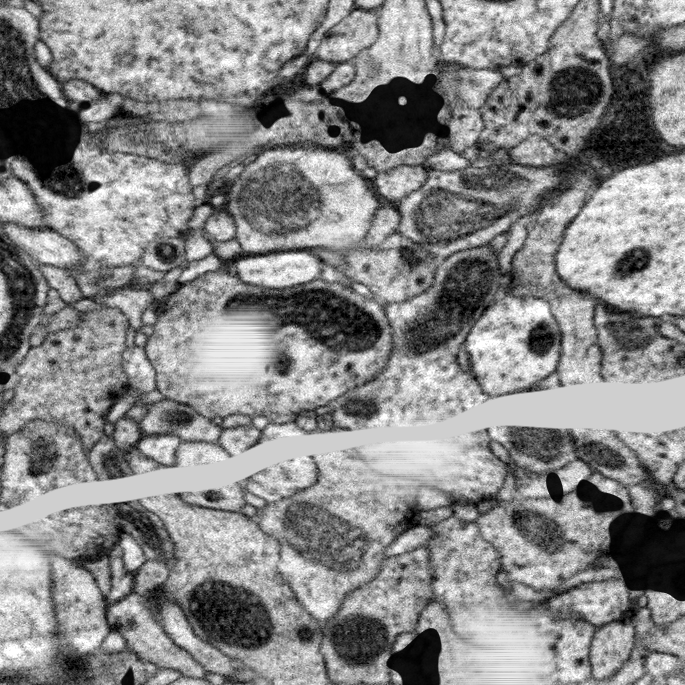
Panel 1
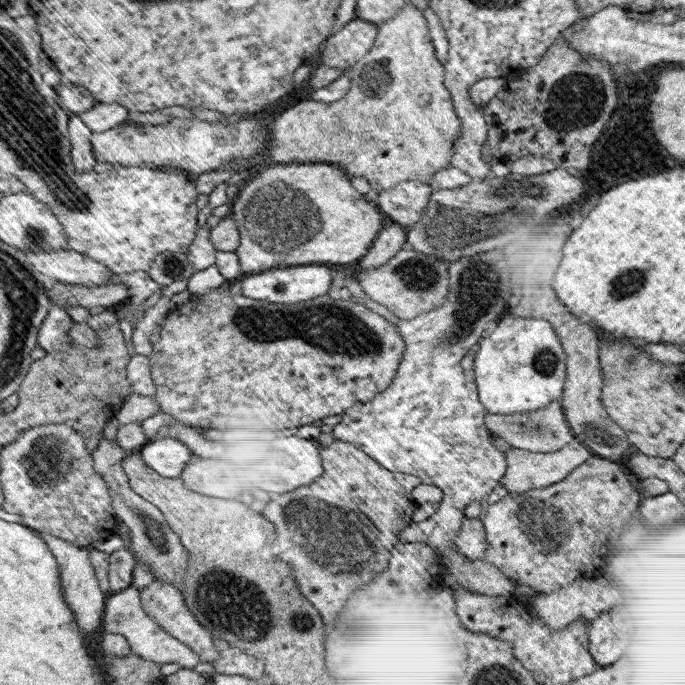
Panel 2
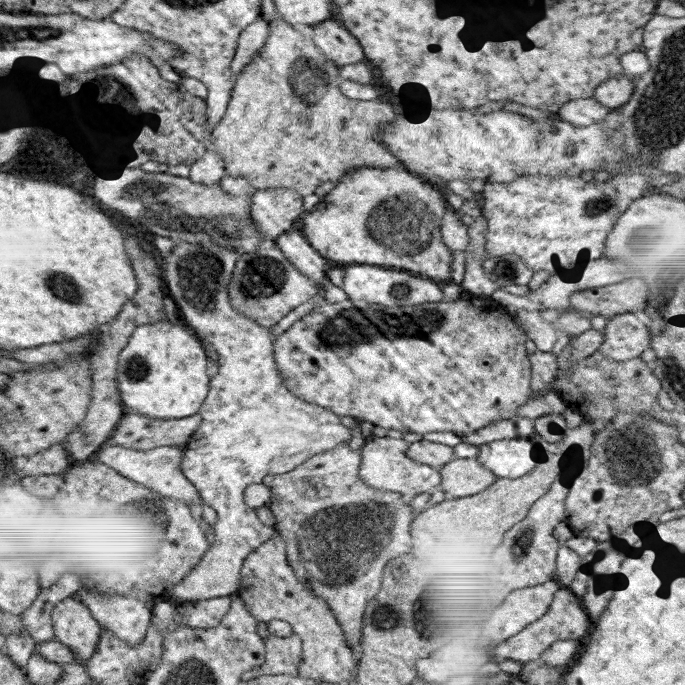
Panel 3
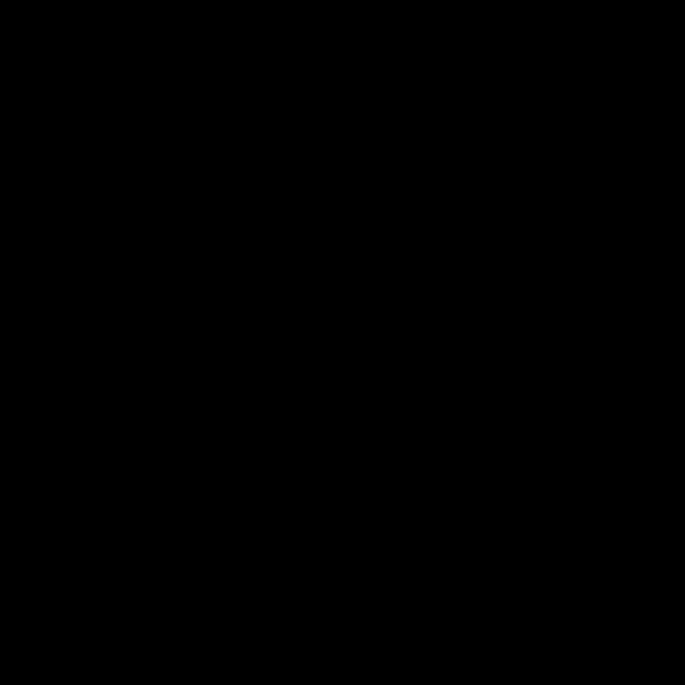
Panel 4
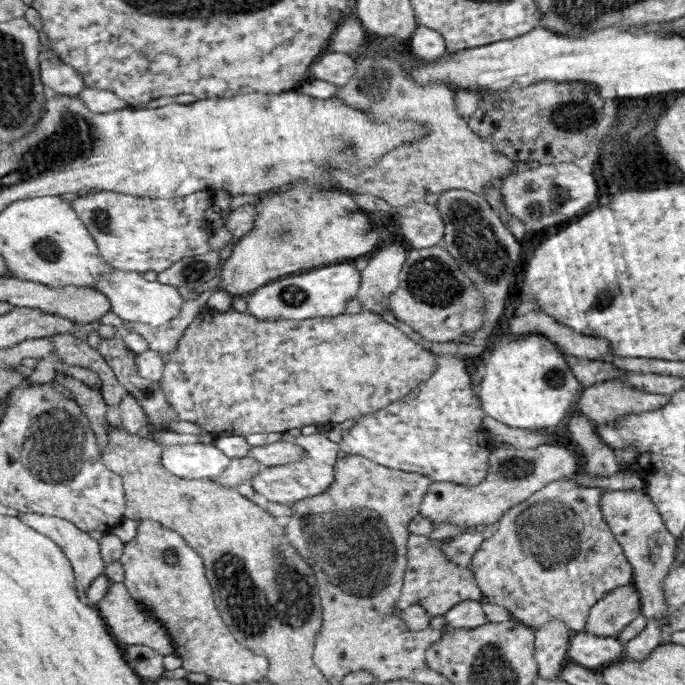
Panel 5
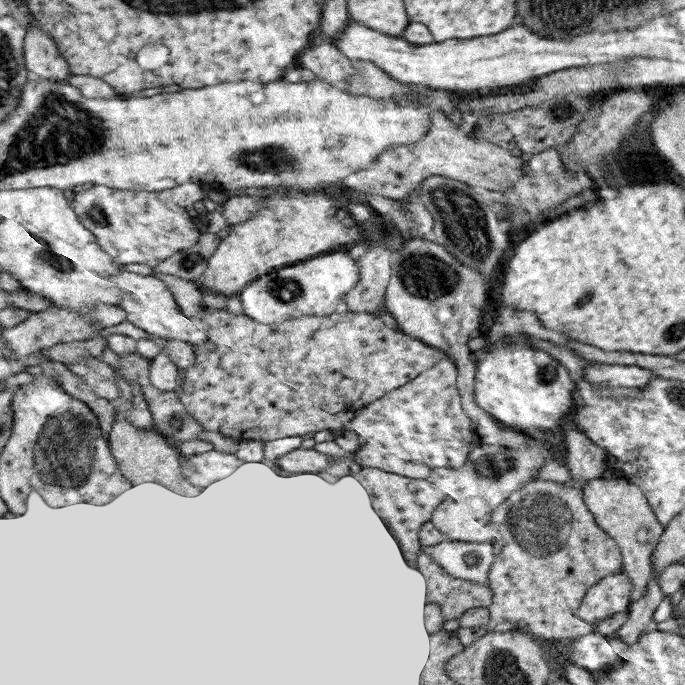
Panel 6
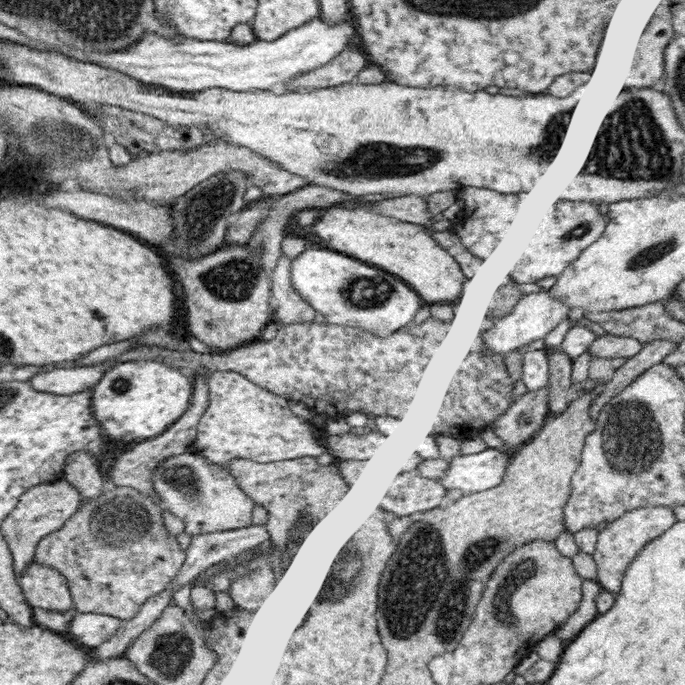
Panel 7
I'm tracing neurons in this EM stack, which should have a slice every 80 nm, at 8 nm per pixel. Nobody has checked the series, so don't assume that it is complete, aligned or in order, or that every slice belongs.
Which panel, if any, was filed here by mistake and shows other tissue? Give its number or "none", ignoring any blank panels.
none

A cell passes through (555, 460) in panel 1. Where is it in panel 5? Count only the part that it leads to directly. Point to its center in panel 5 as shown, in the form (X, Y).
(518, 438)

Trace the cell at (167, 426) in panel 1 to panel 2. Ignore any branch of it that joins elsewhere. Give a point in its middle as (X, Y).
(194, 437)

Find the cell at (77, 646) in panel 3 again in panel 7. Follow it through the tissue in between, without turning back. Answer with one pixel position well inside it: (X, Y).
(45, 590)

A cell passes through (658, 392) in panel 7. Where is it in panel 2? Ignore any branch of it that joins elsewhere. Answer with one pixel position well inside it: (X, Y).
(50, 479)

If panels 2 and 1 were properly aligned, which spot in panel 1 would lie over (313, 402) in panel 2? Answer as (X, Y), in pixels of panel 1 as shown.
(311, 392)

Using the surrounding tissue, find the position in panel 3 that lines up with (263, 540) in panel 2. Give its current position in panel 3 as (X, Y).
(421, 540)

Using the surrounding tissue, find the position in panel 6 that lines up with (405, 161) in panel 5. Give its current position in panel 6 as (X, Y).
(394, 153)

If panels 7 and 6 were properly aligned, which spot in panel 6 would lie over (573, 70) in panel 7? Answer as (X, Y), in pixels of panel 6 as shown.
(88, 69)

